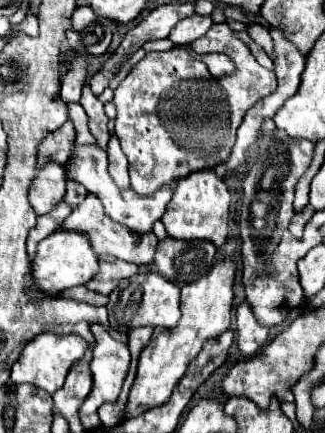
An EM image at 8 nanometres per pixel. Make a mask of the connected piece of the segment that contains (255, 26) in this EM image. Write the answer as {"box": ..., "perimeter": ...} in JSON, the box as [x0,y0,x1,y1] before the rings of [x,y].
{"box":[247,23,275,61],"perimeter":[[[249,23],[247,27],[249,27],[249,37],[251,37],[257,45],[261,45],[261,47],[265,49],[265,53],[275,61],[273,41],[271,41],[271,35],[269,35],[267,27],[263,27],[263,25],[259,25],[259,23]]]}

